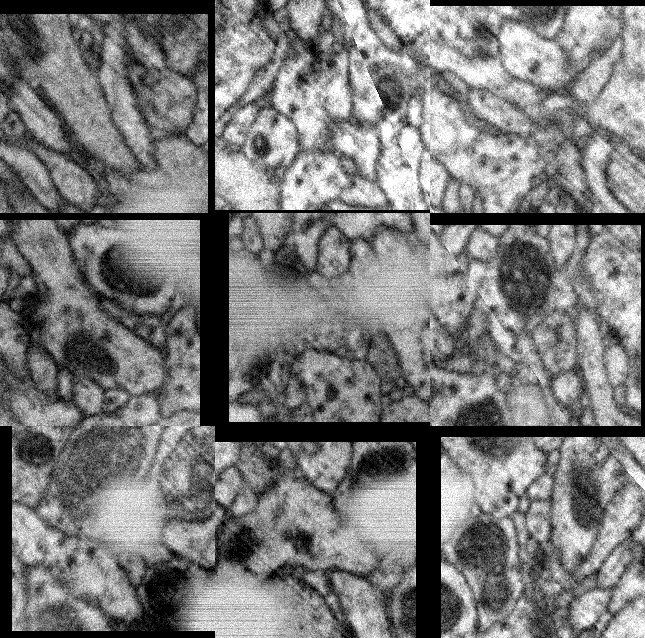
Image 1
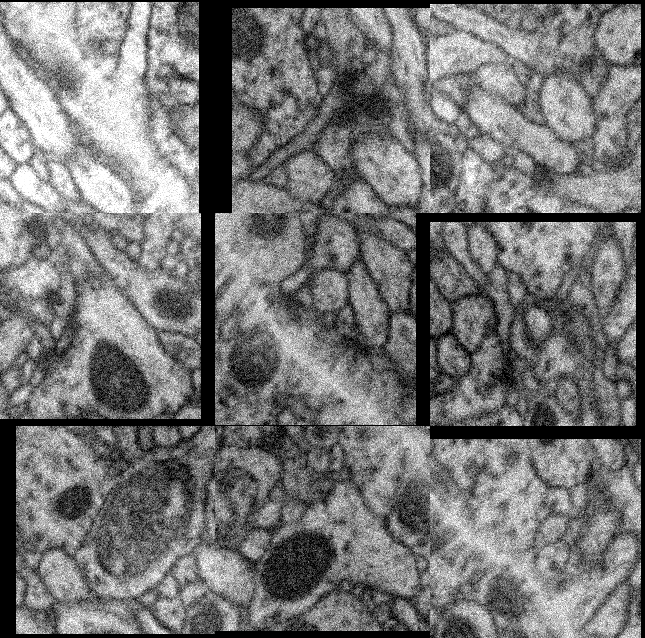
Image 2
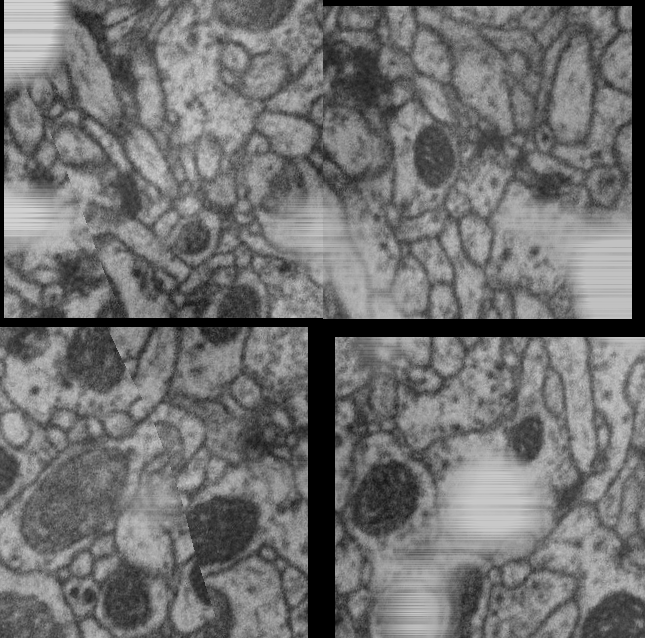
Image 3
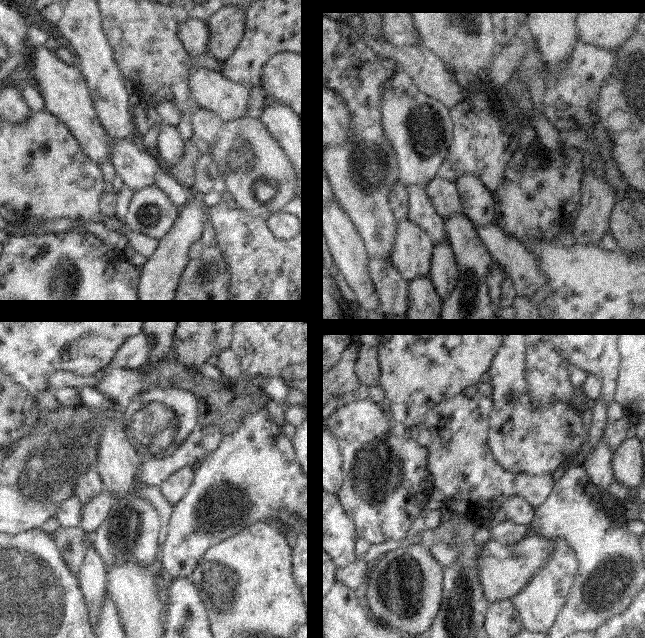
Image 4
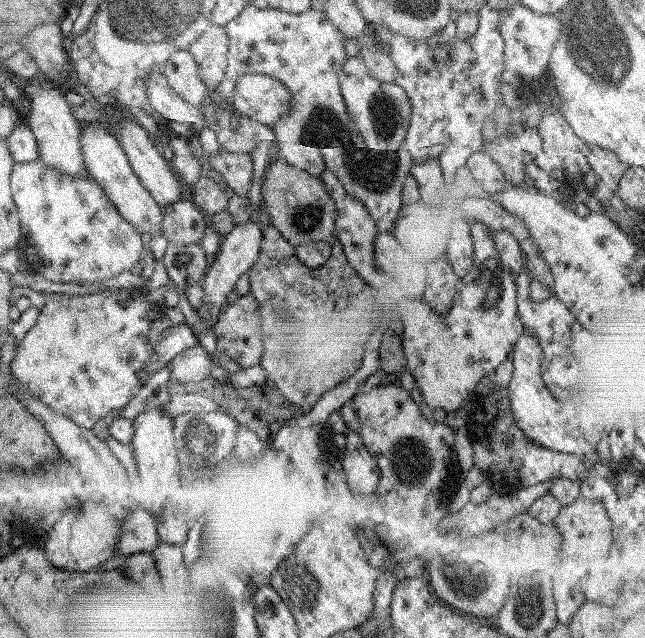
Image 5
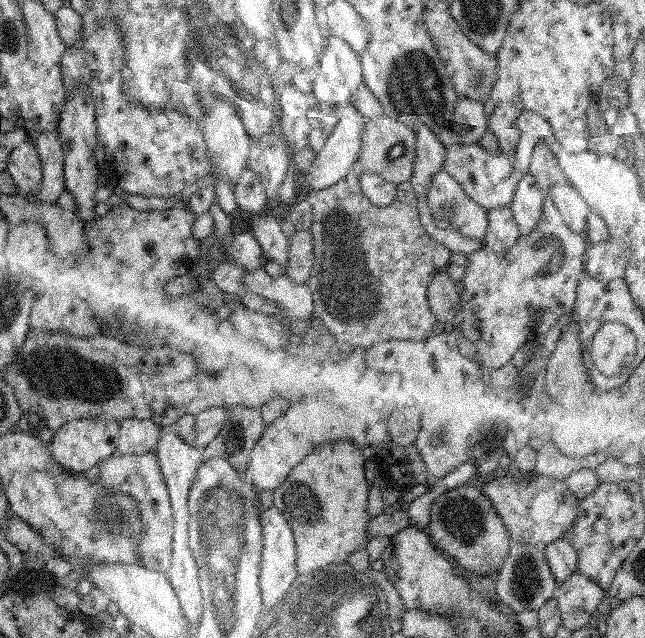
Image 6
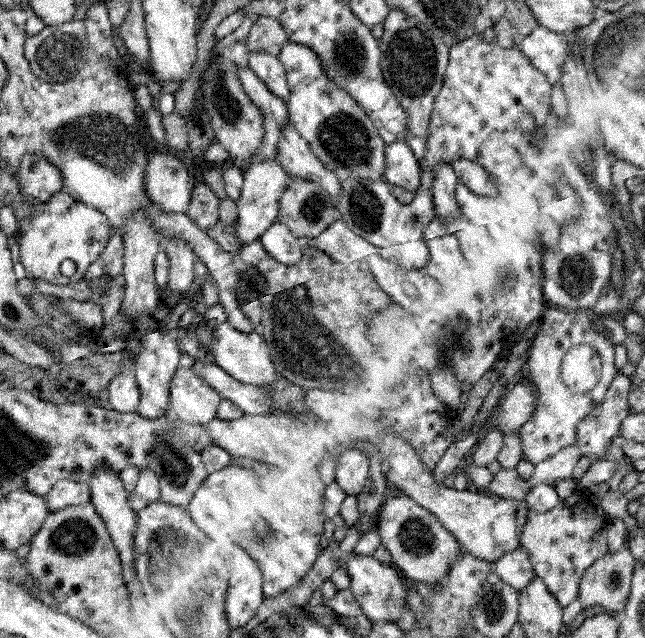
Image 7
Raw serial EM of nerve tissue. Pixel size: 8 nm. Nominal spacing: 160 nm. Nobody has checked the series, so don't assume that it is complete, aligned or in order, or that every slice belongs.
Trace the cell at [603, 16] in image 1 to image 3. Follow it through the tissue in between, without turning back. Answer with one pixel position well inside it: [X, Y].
[613, 109]

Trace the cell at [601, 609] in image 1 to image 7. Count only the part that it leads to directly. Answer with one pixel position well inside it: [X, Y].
[515, 568]

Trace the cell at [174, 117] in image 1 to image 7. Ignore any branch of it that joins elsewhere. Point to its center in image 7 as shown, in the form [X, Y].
[268, 35]

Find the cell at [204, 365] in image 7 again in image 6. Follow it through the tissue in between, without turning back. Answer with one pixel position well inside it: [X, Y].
[268, 329]

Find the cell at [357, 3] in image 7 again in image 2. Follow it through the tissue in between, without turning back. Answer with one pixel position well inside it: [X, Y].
[430, 57]

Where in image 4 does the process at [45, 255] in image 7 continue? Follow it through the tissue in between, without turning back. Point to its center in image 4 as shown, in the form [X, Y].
[36, 173]

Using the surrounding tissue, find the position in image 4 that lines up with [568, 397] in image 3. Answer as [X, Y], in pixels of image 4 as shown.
[547, 353]

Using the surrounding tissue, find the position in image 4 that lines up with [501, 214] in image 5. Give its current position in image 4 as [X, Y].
[493, 232]

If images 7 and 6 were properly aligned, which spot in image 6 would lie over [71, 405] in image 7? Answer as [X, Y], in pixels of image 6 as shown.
[137, 340]

